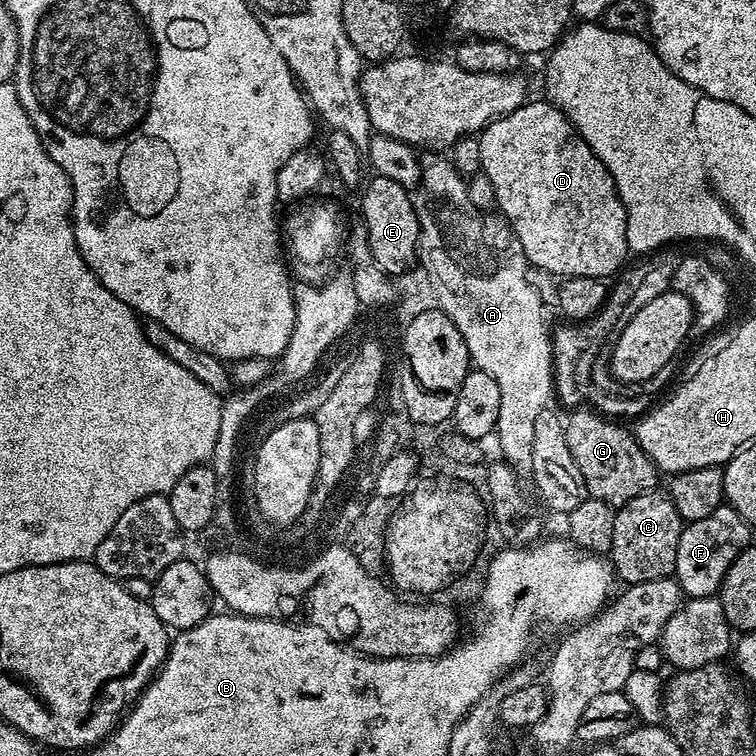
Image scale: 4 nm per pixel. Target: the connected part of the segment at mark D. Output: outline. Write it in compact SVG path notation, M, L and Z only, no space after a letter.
M534 100L525 102L510 114L499 116L479 133L480 166L486 178L490 178L490 186L494 186L497 209L522 244L529 265L540 267L556 278L611 277L621 271L620 263L630 256L626 238L628 211L614 186L614 178L555 104Z

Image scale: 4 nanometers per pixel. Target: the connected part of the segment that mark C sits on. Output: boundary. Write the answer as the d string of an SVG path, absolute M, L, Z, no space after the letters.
M649 490L630 498L616 508L614 518L614 542L610 553L612 571L624 579L625 585L638 582L654 582L658 578L669 578L675 573L678 558L678 538L682 534L685 521L681 520L672 497L664 490Z

